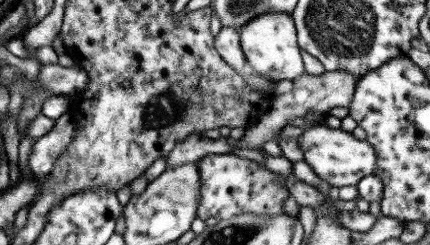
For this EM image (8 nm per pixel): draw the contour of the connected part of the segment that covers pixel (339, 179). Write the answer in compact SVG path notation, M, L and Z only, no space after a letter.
M319 123L306 128L297 137L296 142L306 165L334 190L344 185L356 185L362 176L370 175L376 167L374 148L366 140L358 140L350 132L342 131L340 128L328 128Z

